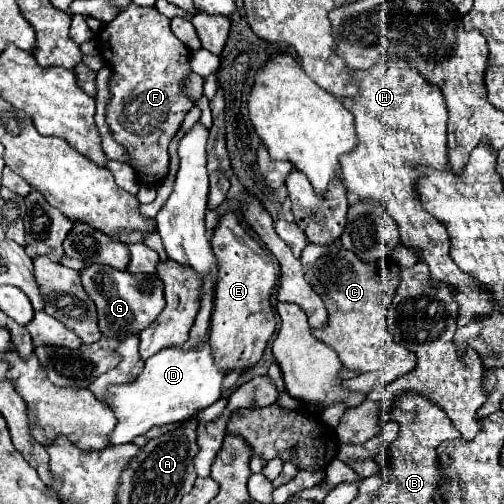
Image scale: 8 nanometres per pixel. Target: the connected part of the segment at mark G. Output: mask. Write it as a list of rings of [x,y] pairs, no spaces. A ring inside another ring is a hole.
[[[89,265],[79,271],[81,285],[87,295],[93,299],[97,307],[97,321],[103,337],[125,339],[127,335],[137,335],[143,331],[153,319],[163,311],[165,297],[163,297],[163,283],[157,275],[145,273],[129,273],[119,271],[107,265]]]

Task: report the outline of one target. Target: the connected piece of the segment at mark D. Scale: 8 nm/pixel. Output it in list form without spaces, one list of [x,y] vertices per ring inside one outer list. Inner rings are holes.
[[[203,339],[201,343],[197,343],[195,347],[191,347],[187,351],[183,351],[183,349],[163,349],[163,351],[159,351],[149,361],[145,361],[145,369],[141,371],[141,375],[133,383],[109,387],[109,405],[119,419],[115,431],[109,435],[109,443],[113,443],[113,445],[131,443],[137,435],[145,435],[151,427],[163,427],[163,425],[169,425],[169,423],[189,421],[199,411],[203,411],[209,405],[213,405],[215,401],[219,401],[223,379],[225,379],[225,373],[213,361],[209,339]]]

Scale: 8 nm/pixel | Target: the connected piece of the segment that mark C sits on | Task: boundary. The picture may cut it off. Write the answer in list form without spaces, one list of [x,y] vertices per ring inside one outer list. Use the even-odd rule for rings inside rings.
[[[341,241],[331,245],[309,243],[301,255],[305,277],[315,293],[325,301],[329,313],[329,325],[313,331],[313,335],[333,347],[341,363],[355,373],[377,373],[379,385],[389,385],[395,379],[415,369],[417,359],[411,351],[397,345],[385,325],[383,293],[377,283],[375,265],[359,261],[351,251],[343,249]]]

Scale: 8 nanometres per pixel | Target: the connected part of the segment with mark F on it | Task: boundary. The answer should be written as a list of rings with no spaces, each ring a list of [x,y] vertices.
[[[131,1],[99,31],[101,57],[113,71],[107,123],[113,137],[129,151],[139,179],[155,187],[169,171],[167,147],[193,107],[193,99],[185,91],[185,81],[191,75],[189,49],[173,35],[169,23],[171,19],[155,7],[141,7]]]

